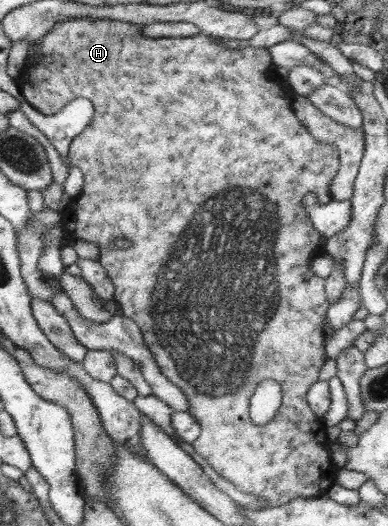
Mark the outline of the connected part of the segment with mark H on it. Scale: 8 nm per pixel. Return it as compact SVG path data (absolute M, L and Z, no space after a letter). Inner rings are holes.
M72 18L54 24L54 27L41 37L41 40L37 45L37 52L31 55L31 60L27 64L24 64L23 71L18 77L19 88L21 89L21 94L24 96L24 99L26 99L34 109L44 115L54 115L55 113L58 113L58 111L67 103L70 103L70 101L76 98L86 98L94 103L94 109L96 109L94 119L90 120L90 125L85 127L80 135L74 137L67 153L67 161L73 166L78 167L78 169L82 171L82 174L84 174L85 179L82 192L72 200L72 204L69 208L62 210L63 216L60 221L61 225L66 232L72 232L70 233L70 237L90 241L90 243L95 243L99 247L100 258L97 261L104 267L110 281L112 281L114 285L113 299L120 304L121 315L130 317L130 319L140 327L141 332L143 333L144 343L153 353L154 359L161 369L161 374L165 375L174 385L177 385L184 392L189 403L187 412L190 415L193 415L200 424L200 435L191 443L191 445L220 475L222 475L222 477L224 477L224 479L233 483L240 491L257 495L263 502L266 502L267 507L270 508L284 505L285 503L292 501L295 497L326 495L327 489L335 483L337 473L340 470L333 465L331 460L332 451L329 449L330 442L327 440L327 428L325 427L325 423L312 411L312 409L310 409L309 403L307 402L307 391L313 383L316 383L319 380L320 368L327 359L325 354L326 336L323 332L323 319L329 308L329 302L327 301L326 292L324 292L325 279L314 275L314 272L310 267L312 258L316 257L316 254L319 253L320 250L324 250L323 245L321 245L320 234L312 225L310 218L306 215L303 208L307 196L313 196L316 204L326 205L331 204L333 201L332 195L330 195L330 186L339 169L339 151L335 145L330 145L329 143L314 139L312 134L302 125L302 122L296 117L295 111L291 106L292 97L295 94L289 85L284 83L279 77L269 78L267 76L268 68L271 68L272 66L274 65L271 60L271 55L266 47L243 47L242 49L239 49L238 47L237 49L232 49L225 45L224 38L213 37L202 32L194 37L149 38L143 34L139 24L106 18ZM116 238L127 239L130 245L126 249L118 249L113 242ZM184 345L198 345L198 349L192 351L192 349L188 349L188 347L184 347ZM267 379L274 381L276 386L280 388L280 402L275 416L268 423L256 425L255 423L252 423L251 417L249 416L249 401L259 383Z

